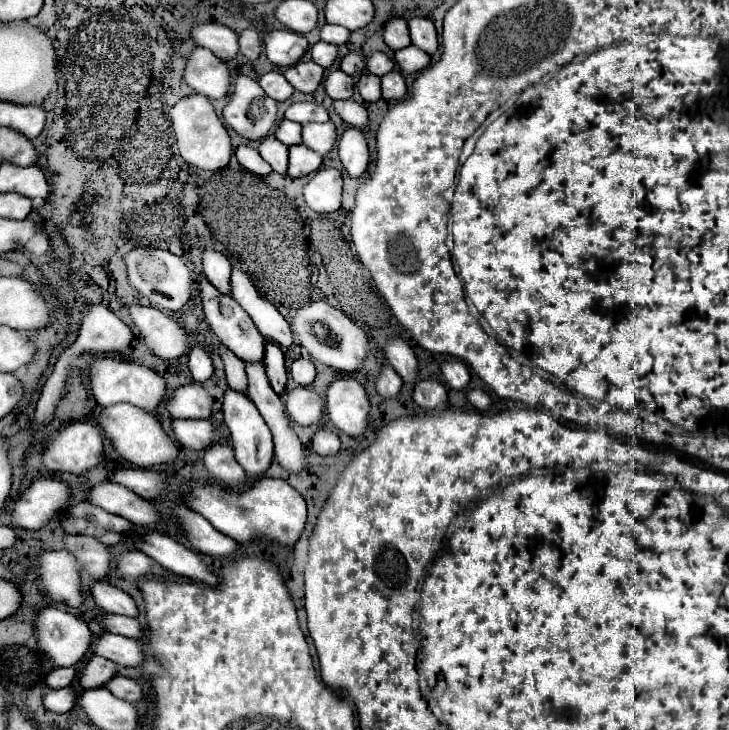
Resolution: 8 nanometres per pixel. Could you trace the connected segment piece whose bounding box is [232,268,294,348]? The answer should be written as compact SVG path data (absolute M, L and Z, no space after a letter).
M234 268L232 270L232 298L248 312L248 316L254 320L256 328L262 336L274 340L278 346L292 348L294 346L294 334L290 324L280 316L280 312L264 300L248 274Z

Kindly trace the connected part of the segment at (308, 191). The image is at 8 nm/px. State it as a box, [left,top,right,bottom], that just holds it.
[304,168,342,214]

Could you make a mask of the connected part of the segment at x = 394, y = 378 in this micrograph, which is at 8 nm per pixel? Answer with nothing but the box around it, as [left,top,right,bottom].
[376,364,402,400]

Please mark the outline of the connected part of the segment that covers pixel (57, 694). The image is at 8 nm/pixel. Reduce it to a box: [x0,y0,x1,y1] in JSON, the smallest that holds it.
[44,686,78,712]

